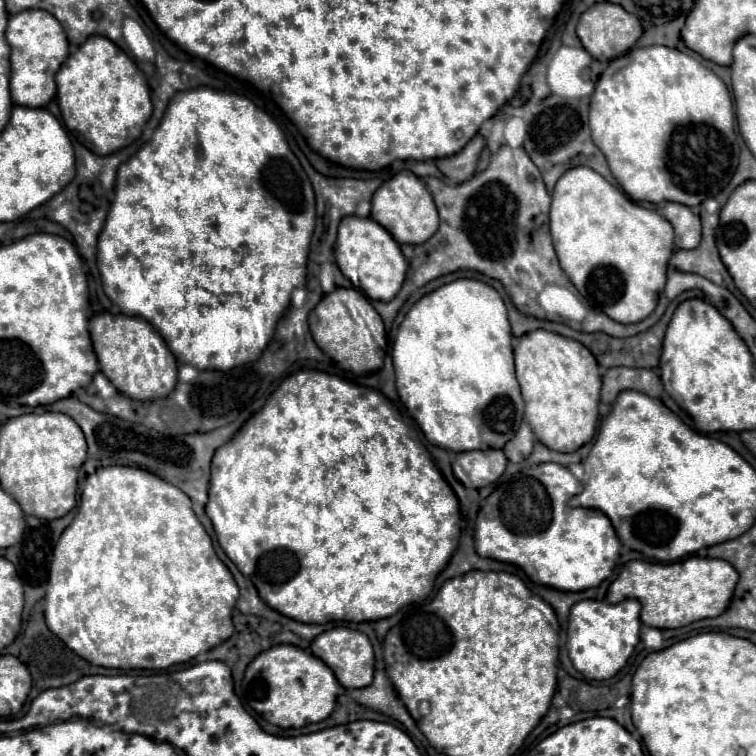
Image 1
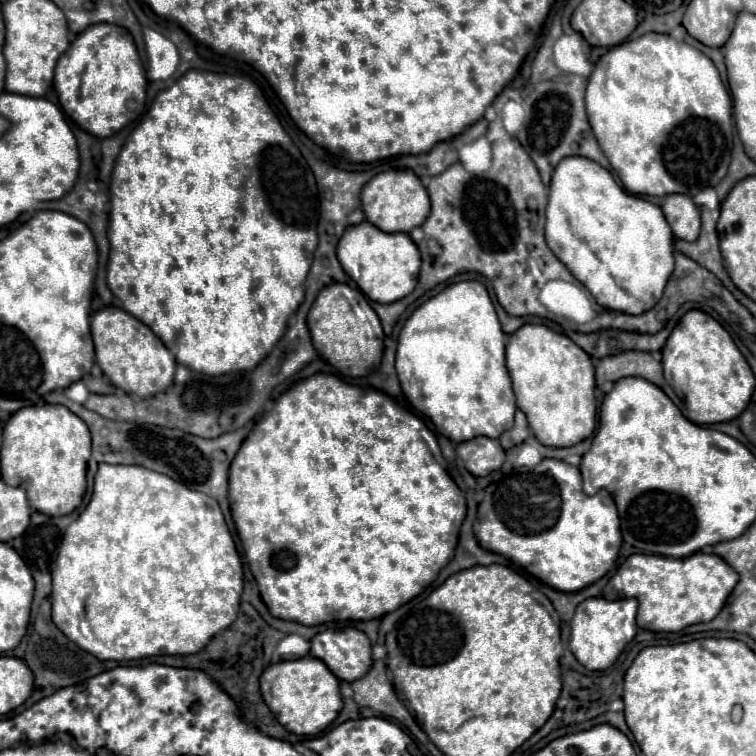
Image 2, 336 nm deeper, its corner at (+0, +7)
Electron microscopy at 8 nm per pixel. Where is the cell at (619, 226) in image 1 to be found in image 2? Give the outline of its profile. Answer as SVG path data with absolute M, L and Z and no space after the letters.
M571 156L563 158L555 168L549 186L545 240L551 252L569 268L569 272L595 296L597 304L607 310L617 310L625 314L643 314L659 302L663 288L673 272L673 234L663 218L659 206L627 194L597 162Z

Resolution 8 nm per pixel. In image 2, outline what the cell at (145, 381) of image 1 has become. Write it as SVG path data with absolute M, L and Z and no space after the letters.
M107 306L93 314L91 336L95 342L97 364L113 386L139 398L155 396L157 392L163 392L167 386L171 386L177 366L175 356L163 346L163 342L159 342L151 328L139 322L135 316L127 314L121 308Z

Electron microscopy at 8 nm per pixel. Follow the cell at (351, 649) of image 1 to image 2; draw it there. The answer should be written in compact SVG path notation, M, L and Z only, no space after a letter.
M353 626L315 634L311 640L311 656L323 660L327 668L345 682L363 678L373 664L367 634Z

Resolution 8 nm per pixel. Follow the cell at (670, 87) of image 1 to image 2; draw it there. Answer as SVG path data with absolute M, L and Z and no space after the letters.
M649 32L637 40L613 46L599 58L589 76L585 104L589 124L601 150L631 194L695 196L703 188L717 186L727 174L733 148L731 96L723 86L715 64L685 42L677 42L667 34Z

